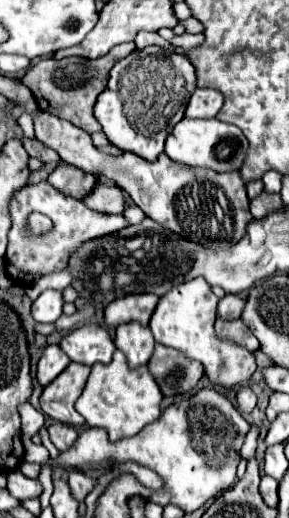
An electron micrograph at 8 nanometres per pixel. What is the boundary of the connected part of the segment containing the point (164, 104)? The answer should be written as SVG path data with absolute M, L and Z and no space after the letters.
M148 46L134 50L114 64L108 86L96 100L94 116L116 148L134 152L146 160L156 160L164 150L166 136L172 132L174 124L184 118L194 90L196 70L184 54L176 54L160 46Z

